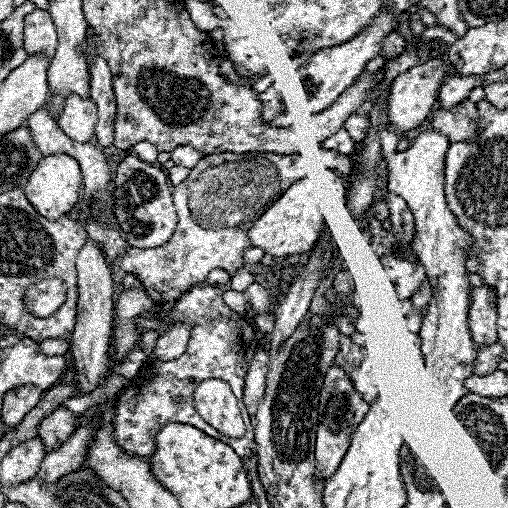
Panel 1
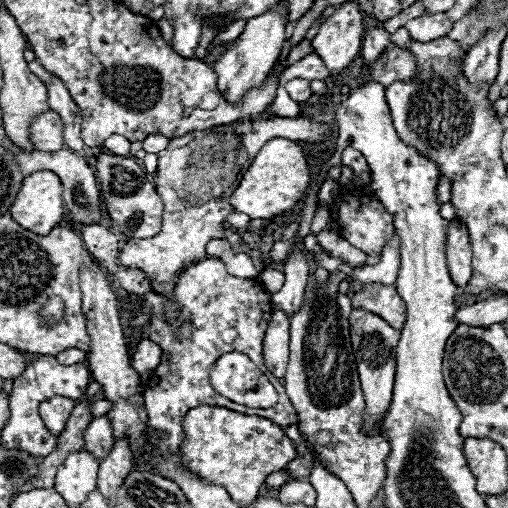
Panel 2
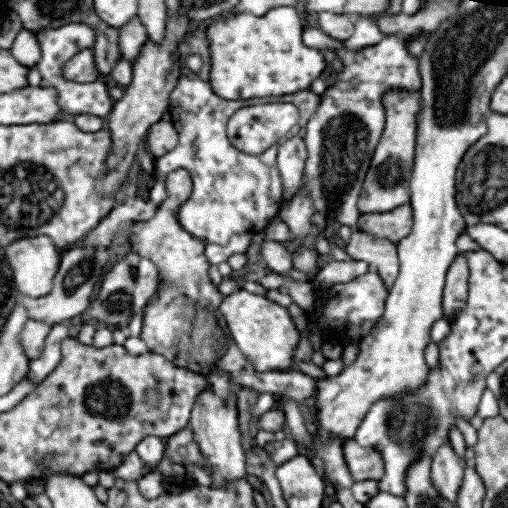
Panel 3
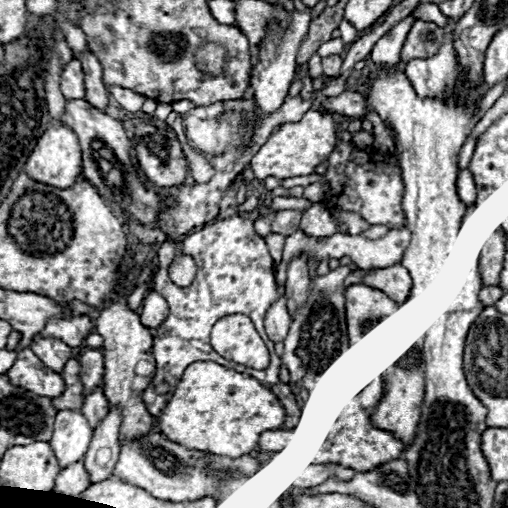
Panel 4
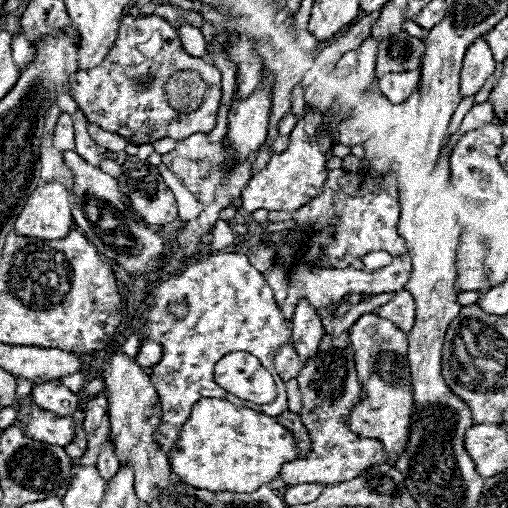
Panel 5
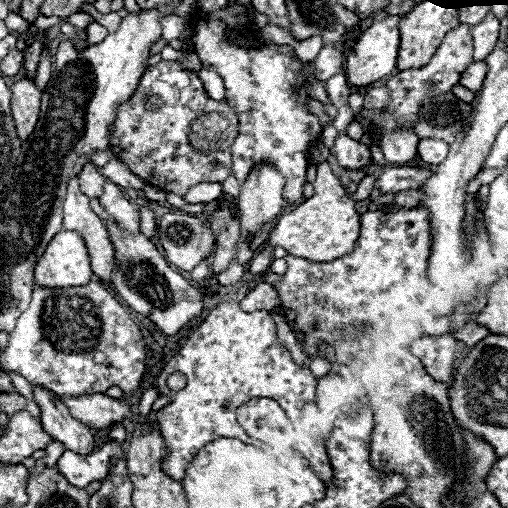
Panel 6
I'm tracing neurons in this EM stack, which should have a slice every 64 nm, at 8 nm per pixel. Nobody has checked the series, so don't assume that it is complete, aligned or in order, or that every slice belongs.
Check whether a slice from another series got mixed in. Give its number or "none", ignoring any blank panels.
none

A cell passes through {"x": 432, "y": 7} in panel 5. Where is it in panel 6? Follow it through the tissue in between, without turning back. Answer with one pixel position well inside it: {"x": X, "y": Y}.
{"x": 473, "y": 78}

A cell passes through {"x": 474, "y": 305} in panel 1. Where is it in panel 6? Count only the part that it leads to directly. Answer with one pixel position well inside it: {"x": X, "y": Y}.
{"x": 507, "y": 315}

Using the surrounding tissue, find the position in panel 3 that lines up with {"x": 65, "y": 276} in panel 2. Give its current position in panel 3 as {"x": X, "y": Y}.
{"x": 71, "y": 200}

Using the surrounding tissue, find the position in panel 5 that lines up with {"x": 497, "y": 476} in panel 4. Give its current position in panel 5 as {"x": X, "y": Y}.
{"x": 487, "y": 474}

